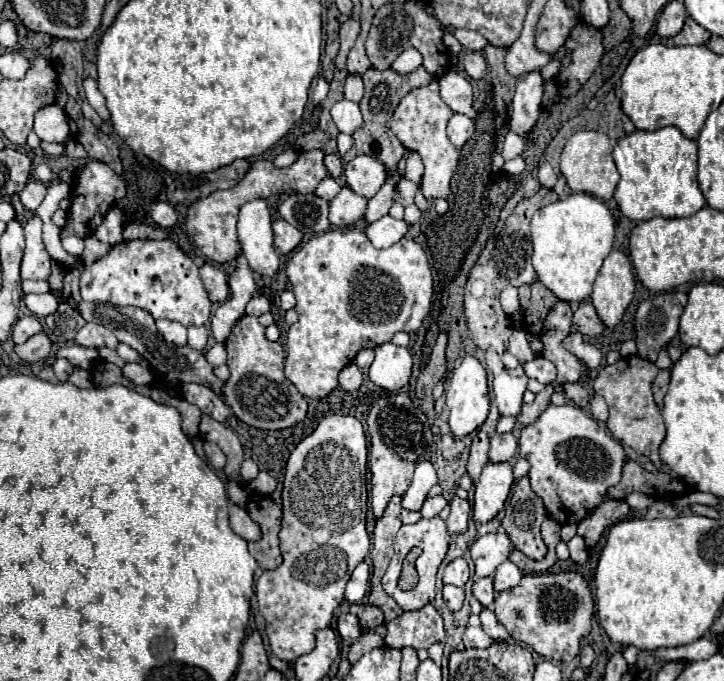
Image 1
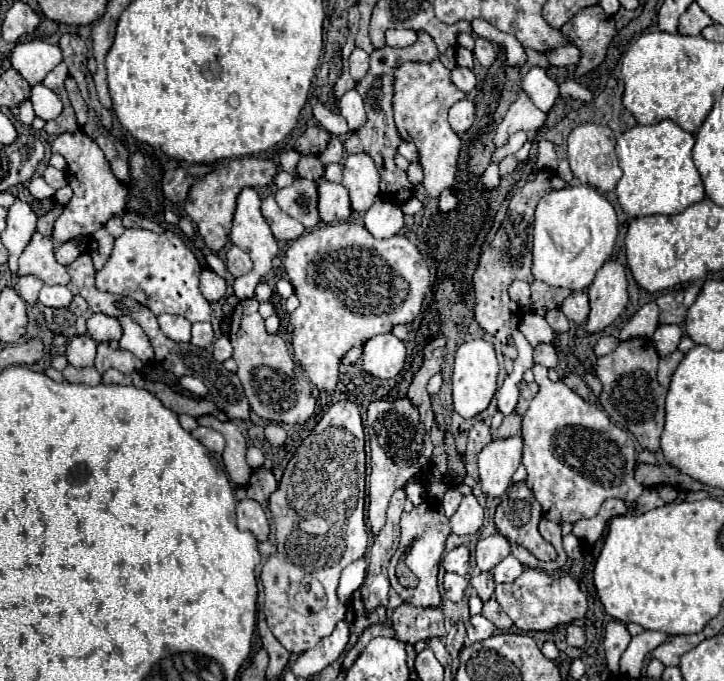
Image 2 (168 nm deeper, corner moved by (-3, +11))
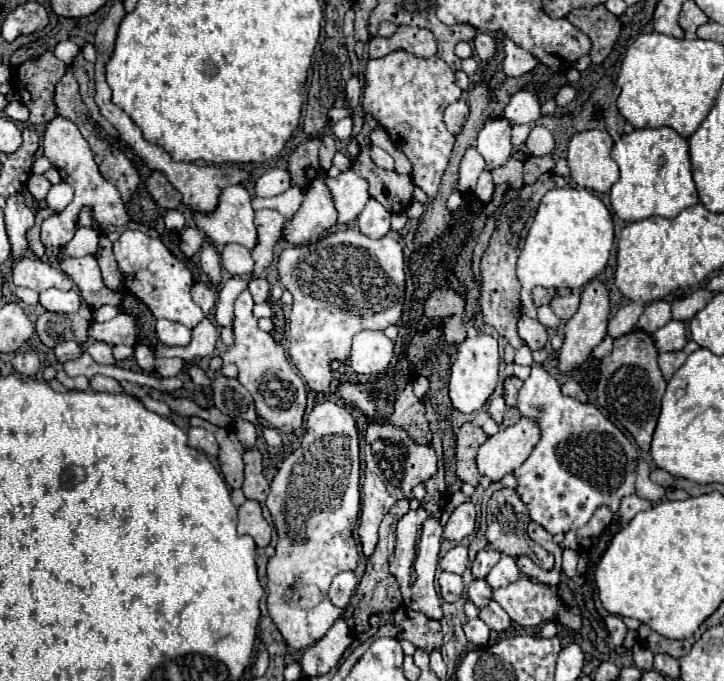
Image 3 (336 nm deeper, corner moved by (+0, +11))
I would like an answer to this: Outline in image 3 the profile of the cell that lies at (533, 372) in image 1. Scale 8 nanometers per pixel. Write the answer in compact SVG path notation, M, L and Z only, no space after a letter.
M522 315L518 321L518 335L524 339L524 343L534 351L542 349L548 341L548 329L538 321L528 315Z

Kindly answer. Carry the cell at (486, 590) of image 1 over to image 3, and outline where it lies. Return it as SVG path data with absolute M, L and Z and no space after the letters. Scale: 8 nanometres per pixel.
M474 579L468 587L468 597L478 609L482 609L492 601L492 587L484 579Z

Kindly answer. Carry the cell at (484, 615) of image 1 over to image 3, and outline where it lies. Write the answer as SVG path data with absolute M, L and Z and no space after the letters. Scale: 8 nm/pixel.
M490 601L486 607L480 609L480 619L492 629L492 631L504 631L510 627L510 617L508 613L496 603Z

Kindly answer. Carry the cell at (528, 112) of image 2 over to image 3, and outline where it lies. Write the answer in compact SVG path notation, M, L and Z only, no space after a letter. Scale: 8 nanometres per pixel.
M494 119L494 121L488 121L484 129L478 133L476 149L486 161L486 171L502 167L512 155L510 131L512 127L506 119Z

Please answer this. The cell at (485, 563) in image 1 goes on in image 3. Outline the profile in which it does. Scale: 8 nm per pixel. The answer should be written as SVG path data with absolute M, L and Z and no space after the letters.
M492 547L482 549L482 551L476 555L474 563L472 563L472 577L474 577L474 579L484 579L484 577L488 575L488 571L498 563L500 557L502 557L502 555L500 555L496 549L492 549Z

